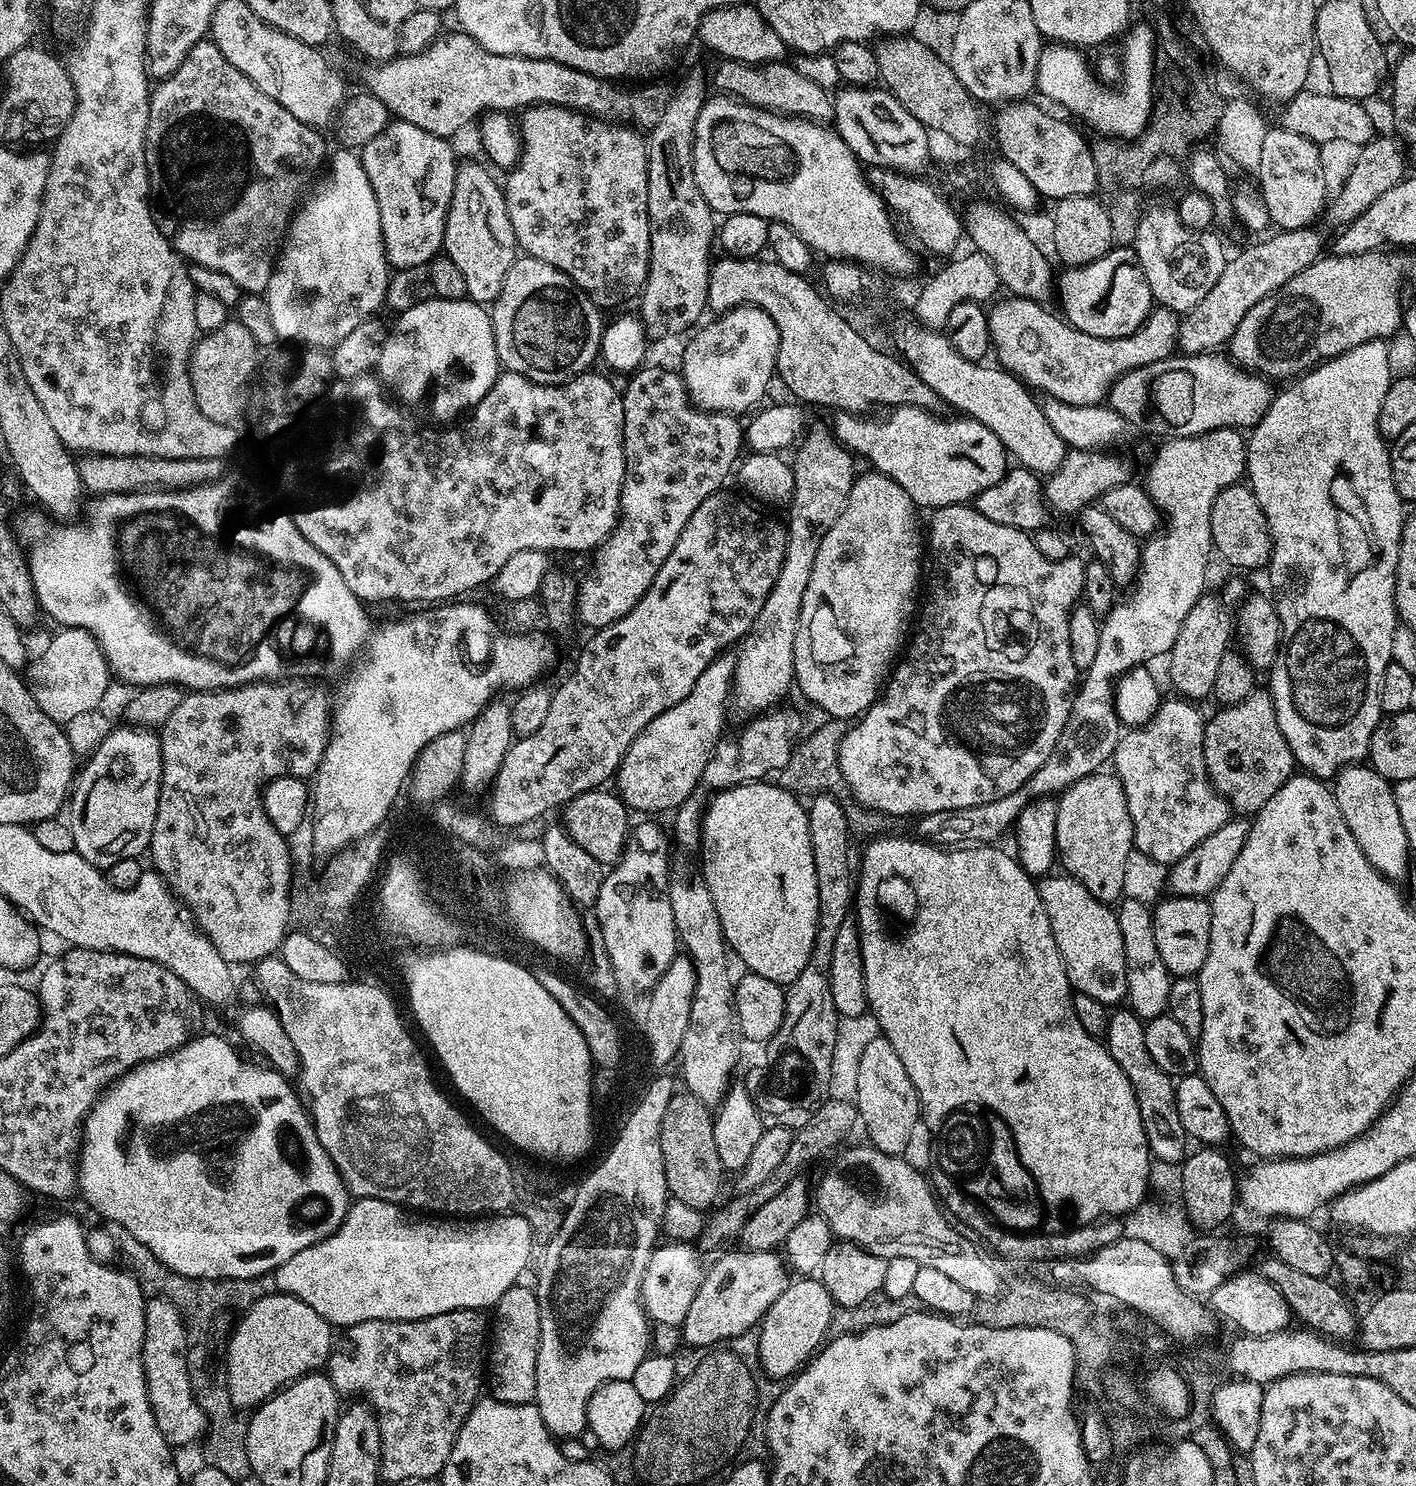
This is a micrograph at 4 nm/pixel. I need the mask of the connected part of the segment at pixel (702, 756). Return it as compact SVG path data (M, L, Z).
M721 654L714 658L714 662L702 670L694 690L690 690L690 694L686 694L678 706L670 706L670 710L658 714L658 718L654 718L650 726L646 726L646 730L642 730L638 738L630 742L630 750L626 750L614 777L614 788L633 813L671 813L701 787L706 762L710 762L716 745L726 732L724 715L728 708L730 712L735 669L735 655Z

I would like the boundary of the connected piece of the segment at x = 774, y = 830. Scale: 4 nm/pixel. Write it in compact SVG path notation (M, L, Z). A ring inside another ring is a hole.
M757 782L755 784L739 784L733 788L721 788L716 796L707 801L704 810L704 819L700 822L700 847L698 857L704 863L702 879L710 890L710 898L714 898L714 910L718 910L718 918L722 922L724 939L728 941L728 947L745 964L747 971L753 976L770 978L770 982L781 986L787 986L802 974L806 962L810 962L810 950L814 950L814 938L818 918L818 878L814 878L814 850L810 846L810 826L808 825L808 813L805 805L788 790L780 787L776 782Z

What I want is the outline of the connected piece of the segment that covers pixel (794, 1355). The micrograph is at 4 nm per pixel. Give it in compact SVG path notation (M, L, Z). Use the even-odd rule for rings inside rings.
M796 1278L789 1283L788 1288L775 1299L762 1320L758 1324L760 1341L758 1342L758 1354L760 1356L759 1367L768 1371L769 1377L791 1378L816 1355L818 1349L825 1343L831 1326L831 1316L834 1309L832 1296L826 1290L826 1286L819 1278Z

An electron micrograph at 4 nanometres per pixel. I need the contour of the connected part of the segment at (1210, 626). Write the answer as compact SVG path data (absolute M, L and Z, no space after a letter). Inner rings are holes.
M1232 580L1225 586L1221 596L1201 596L1190 610L1190 614L1186 614L1186 622L1182 622L1182 630L1178 630L1178 638L1174 638L1174 646L1166 656L1168 676L1183 699L1200 702L1203 696L1212 696L1214 677L1218 674L1222 654L1230 651L1231 644L1228 643L1234 640L1234 612L1227 608L1227 604L1239 605L1245 596L1243 582Z

